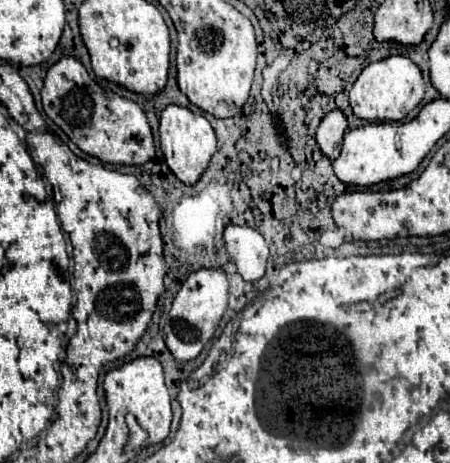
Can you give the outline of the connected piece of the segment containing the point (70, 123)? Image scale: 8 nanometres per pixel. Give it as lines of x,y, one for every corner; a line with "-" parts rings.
64,57
48,69
42,87
42,105
46,115
72,143
100,161
142,165
154,157
152,131
140,105
120,95
112,95
112,99
106,97
102,87
90,79
84,65
74,57

